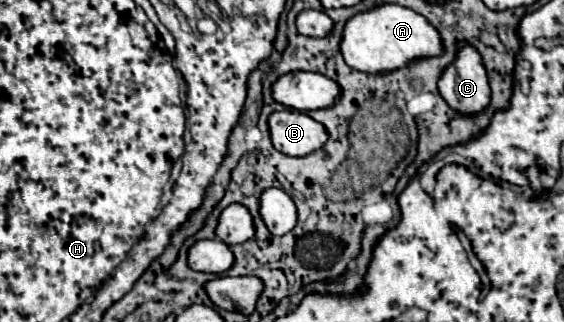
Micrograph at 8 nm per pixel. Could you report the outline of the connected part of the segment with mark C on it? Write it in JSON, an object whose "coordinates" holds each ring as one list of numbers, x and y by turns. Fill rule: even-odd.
{"coordinates":[[458,41,456,59,442,71,438,91,460,113,478,113,490,101,490,87,480,53,466,41]]}

